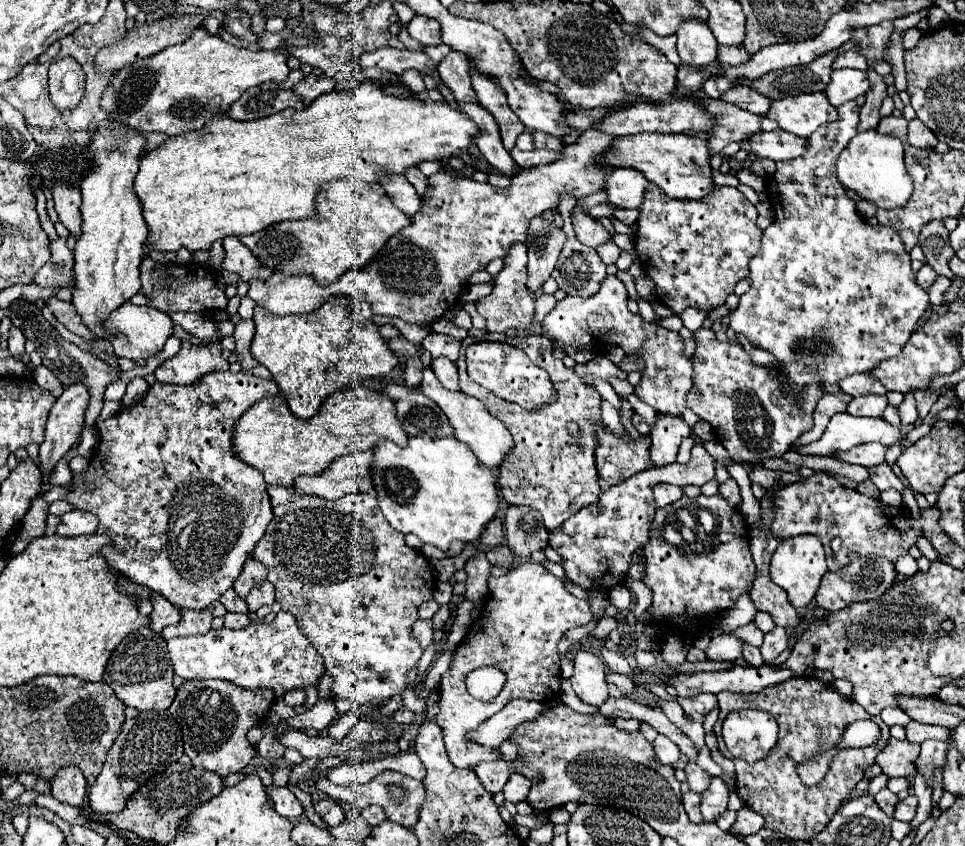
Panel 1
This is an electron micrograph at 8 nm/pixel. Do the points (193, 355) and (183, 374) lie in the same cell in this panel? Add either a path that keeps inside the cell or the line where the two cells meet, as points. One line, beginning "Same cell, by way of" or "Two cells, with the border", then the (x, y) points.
Same cell, by way of (179, 367)

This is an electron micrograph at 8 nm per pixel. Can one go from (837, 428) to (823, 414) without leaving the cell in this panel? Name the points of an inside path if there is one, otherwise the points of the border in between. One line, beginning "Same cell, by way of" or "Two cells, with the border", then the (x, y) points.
Two cells, with the border (797, 451), (799, 446), (805, 446), (805, 444), (811, 444), (811, 442), (819, 440), (831, 418), (835, 414), (847, 411)

